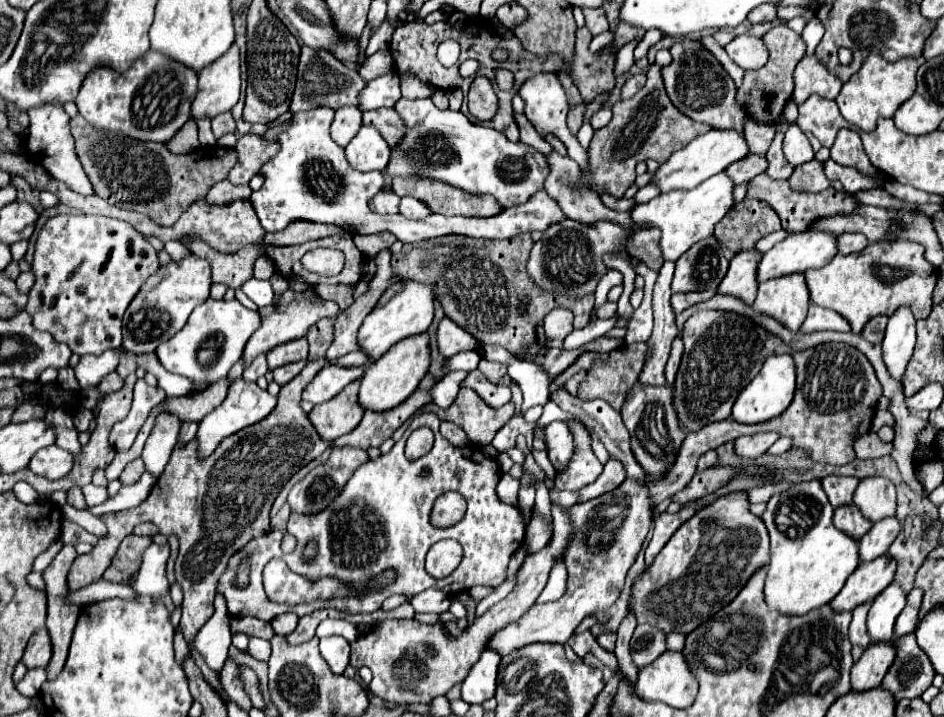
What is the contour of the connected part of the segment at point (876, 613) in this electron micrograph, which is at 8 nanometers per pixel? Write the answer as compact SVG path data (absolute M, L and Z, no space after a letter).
M889 584L871 604L867 614L867 632L871 642L889 642L893 638L895 618L905 606L905 592L897 584Z

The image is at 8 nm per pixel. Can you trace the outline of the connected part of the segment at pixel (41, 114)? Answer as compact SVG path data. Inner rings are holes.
M41 106L41 108L31 108L29 112L31 124L29 132L25 138L25 148L31 156L39 160L39 164L51 174L51 178L67 184L71 190L79 194L93 194L91 182L87 180L87 174L83 172L83 166L79 164L79 158L75 156L75 138L71 136L71 126L69 126L69 116L61 106Z

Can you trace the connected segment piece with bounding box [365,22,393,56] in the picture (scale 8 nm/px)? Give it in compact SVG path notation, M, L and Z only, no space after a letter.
M383 22L381 28L377 30L377 34L373 34L371 40L369 40L369 46L367 46L367 50L365 50L367 56L375 54L375 52L381 50L381 48L387 48L389 42L391 42L391 34L393 34L393 26L387 24L387 22Z

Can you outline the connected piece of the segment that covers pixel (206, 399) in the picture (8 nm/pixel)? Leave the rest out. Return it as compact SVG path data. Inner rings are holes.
M227 378L207 386L203 392L195 396L175 396L175 398L165 398L159 406L169 410L171 414L179 416L183 422L187 420L203 420L211 410L215 410L227 396L229 382Z

